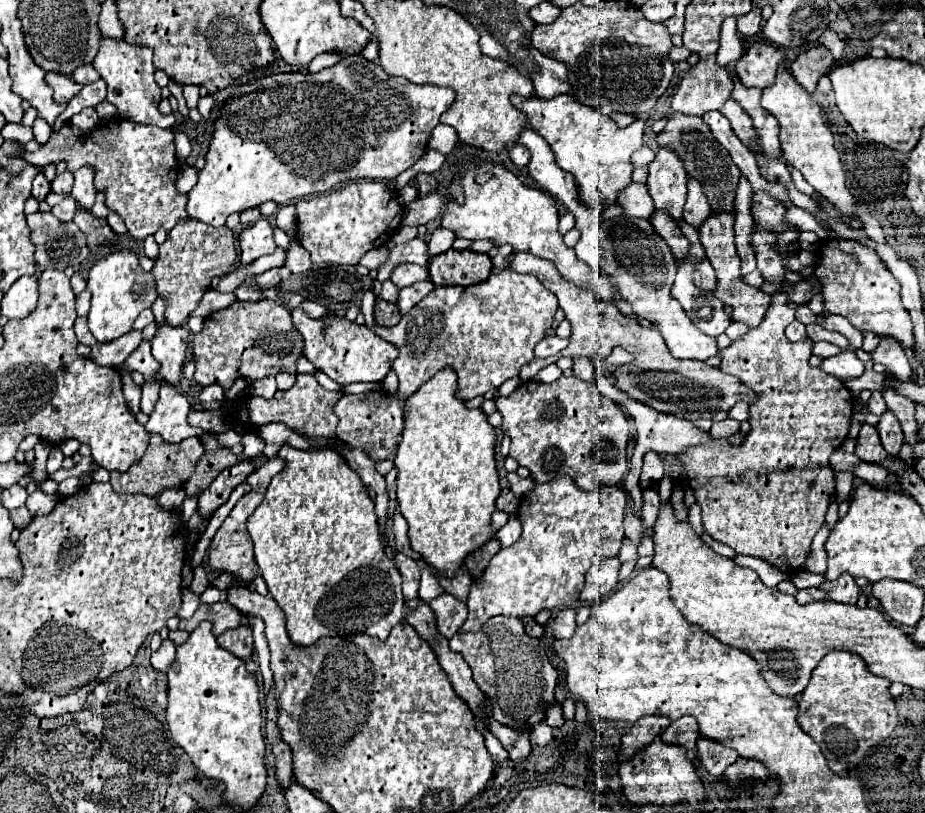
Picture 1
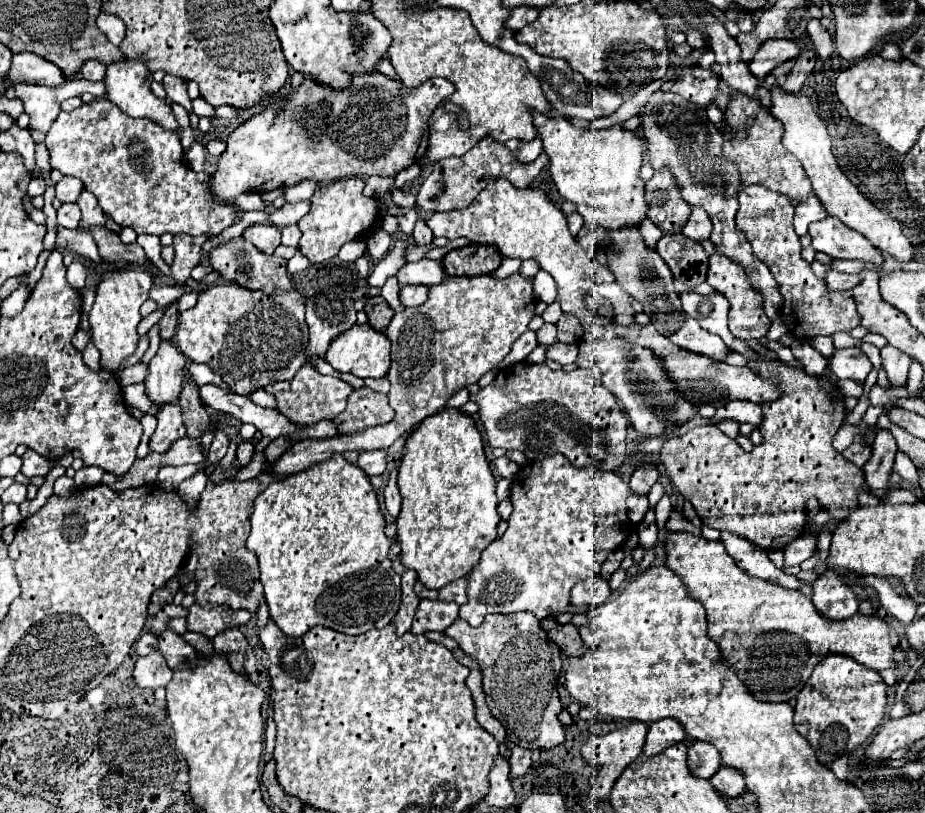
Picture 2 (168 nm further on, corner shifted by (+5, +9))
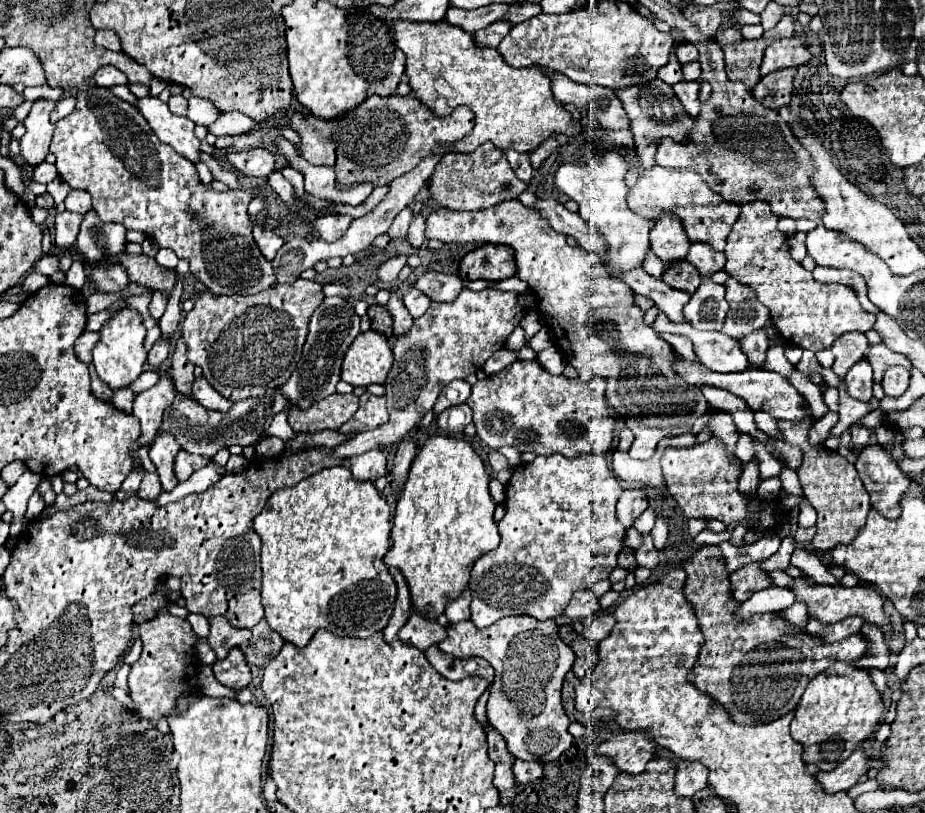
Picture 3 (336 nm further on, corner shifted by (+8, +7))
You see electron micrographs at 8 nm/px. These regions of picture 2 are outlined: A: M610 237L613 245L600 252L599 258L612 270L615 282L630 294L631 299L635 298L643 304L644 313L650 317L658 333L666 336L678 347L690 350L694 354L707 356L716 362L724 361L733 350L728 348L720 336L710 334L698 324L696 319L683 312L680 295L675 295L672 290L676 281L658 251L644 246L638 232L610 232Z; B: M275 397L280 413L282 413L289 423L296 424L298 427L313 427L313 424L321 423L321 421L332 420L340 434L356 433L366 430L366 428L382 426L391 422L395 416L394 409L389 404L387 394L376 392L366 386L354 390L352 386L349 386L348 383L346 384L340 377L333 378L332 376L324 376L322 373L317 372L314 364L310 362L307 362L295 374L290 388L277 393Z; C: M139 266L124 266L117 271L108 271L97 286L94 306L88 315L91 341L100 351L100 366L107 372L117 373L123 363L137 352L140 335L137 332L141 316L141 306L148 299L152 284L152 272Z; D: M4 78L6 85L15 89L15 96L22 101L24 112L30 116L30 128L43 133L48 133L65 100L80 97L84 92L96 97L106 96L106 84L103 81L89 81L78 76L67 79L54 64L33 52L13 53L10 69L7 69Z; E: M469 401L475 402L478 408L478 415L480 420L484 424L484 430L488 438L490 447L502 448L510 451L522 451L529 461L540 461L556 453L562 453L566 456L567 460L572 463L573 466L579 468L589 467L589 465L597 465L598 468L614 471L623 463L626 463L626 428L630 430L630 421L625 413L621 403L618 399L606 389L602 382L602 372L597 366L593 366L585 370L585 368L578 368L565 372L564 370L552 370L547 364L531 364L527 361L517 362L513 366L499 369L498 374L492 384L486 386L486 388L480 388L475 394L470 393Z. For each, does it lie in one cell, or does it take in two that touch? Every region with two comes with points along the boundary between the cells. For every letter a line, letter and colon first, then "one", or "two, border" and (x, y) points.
A: one
B: two, border (353, 389), (346, 400), (345, 409), (332, 420)
C: one
D: two, border (67, 79), (64, 83), (56, 86), (22, 82), (13, 82), (10, 85)
E: one

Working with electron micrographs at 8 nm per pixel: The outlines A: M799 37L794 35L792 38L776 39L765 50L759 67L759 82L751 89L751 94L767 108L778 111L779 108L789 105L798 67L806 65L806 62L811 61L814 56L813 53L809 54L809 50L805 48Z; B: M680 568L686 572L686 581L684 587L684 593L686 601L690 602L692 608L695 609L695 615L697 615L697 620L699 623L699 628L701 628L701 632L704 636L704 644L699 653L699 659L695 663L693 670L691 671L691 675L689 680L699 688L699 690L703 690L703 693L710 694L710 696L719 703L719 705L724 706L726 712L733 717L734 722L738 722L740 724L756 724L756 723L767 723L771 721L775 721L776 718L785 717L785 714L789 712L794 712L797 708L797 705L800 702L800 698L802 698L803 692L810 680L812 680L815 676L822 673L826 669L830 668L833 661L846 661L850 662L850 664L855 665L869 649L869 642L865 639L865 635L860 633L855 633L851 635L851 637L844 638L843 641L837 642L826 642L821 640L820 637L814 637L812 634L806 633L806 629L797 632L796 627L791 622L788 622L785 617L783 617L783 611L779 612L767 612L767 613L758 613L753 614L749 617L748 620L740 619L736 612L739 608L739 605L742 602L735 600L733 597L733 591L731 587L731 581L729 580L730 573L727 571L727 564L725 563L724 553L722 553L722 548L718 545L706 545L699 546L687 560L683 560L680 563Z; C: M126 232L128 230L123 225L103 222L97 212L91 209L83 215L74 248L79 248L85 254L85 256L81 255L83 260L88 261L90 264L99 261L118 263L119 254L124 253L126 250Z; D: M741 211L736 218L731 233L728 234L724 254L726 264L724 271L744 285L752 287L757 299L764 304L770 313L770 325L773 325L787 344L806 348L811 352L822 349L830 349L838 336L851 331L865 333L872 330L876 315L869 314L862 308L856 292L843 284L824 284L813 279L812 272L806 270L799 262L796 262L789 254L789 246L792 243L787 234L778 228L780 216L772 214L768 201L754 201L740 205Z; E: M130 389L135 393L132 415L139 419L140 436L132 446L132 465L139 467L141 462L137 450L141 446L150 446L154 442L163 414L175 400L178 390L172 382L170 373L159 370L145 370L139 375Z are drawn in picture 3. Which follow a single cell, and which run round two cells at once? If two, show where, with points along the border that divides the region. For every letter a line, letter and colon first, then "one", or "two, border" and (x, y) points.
A: two, border (797, 67), (781, 68), (759, 77)
B: one
C: one
D: one
E: two, border (159, 371), (157, 373), (157, 381), (135, 395)

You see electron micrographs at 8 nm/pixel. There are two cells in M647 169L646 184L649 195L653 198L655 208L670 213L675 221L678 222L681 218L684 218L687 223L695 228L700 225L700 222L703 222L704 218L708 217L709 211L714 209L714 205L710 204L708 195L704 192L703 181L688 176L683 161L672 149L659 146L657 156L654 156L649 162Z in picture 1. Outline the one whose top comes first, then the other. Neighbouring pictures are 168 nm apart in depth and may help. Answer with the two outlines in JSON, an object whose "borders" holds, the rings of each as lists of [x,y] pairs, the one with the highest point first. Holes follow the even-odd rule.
{"borders":[[[[660,147],[657,156],[647,165],[646,181],[655,208],[670,213],[675,221],[683,218],[683,206],[687,195],[687,177],[684,163],[668,147]]],[[[687,177],[687,195],[683,206],[683,218],[695,228],[708,217],[709,211],[714,209],[708,195],[704,192],[703,181],[699,178]]]]}

